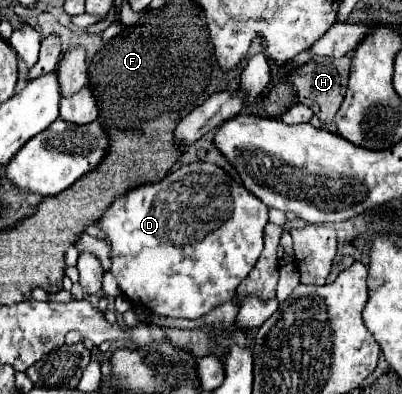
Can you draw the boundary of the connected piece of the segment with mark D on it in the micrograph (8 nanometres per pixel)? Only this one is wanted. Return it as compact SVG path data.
M190 163L190 165L182 165L180 169L166 175L164 181L160 181L158 185L142 185L142 187L134 189L132 193L126 193L124 197L114 201L106 209L104 217L96 225L102 227L108 233L108 239L110 239L110 245L112 245L112 269L110 271L116 277L122 293L128 295L128 299L136 307L150 309L158 315L168 315L168 317L198 319L198 317L206 315L208 311L212 311L216 305L236 297L236 287L250 273L250 269L254 267L254 263L258 261L258 257L262 253L262 245L264 245L262 231L264 231L266 223L268 223L268 205L264 205L258 197L254 197L242 185L238 185L230 175L226 175L226 171L220 171L220 167L216 167L212 163Z

